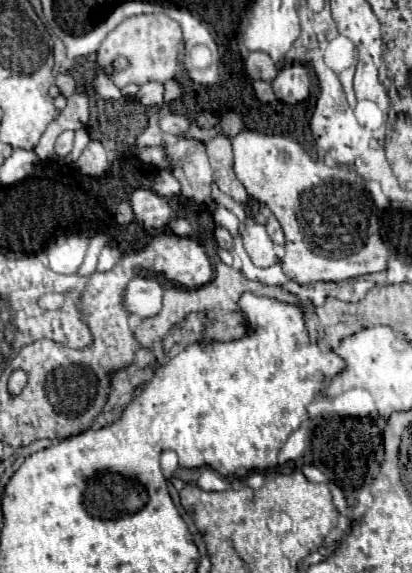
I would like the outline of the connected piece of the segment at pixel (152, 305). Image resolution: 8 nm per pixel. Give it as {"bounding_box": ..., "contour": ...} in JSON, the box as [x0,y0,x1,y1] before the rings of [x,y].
{"bounding_box":[125,277,163,317],"contour":[[[135,277],[125,291],[125,307],[139,317],[153,317],[161,309],[163,285],[155,277]]]}

